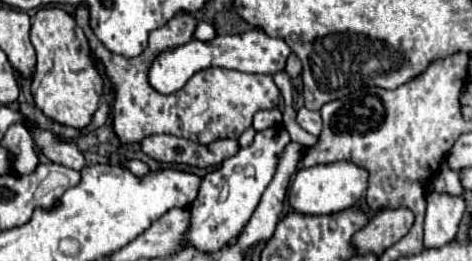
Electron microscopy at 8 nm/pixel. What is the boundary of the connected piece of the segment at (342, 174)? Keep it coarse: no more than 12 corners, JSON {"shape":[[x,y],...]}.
{"shape":[[342,160],[298,170],[288,200],[336,214],[366,194],[368,170]]}

